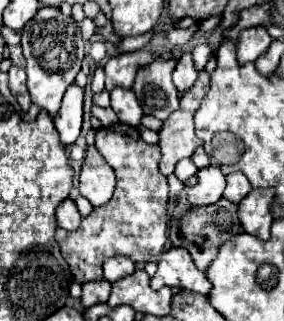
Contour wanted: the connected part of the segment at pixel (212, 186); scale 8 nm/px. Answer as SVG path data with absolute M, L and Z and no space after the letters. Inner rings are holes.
M218 166L200 168L196 172L196 178L198 178L198 184L186 186L178 194L178 206L176 206L174 214L172 214L172 218L182 216L192 206L208 206L208 204L214 204L222 196L224 186L226 186L226 176L222 174L222 170Z

